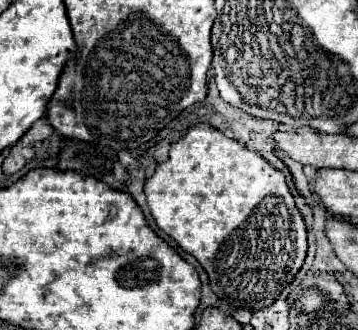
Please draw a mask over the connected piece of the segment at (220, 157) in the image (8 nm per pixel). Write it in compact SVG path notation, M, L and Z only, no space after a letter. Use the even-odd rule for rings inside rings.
M210 125L192 127L180 141L172 143L168 161L160 163L144 187L156 225L172 237L208 273L212 291L230 309L258 311L270 307L282 289L294 281L306 259L306 225L296 209L294 197L282 171L274 169L260 153L228 139Z

